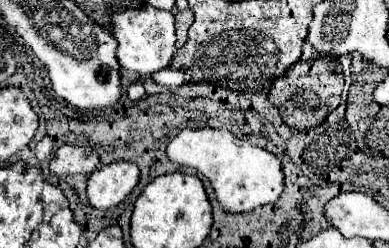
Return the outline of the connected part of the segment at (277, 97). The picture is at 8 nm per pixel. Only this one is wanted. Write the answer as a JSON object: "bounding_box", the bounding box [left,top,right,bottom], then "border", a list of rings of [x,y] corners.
{"bounding_box":[268,57,344,129],"border":[[[318,57],[310,61],[298,61],[296,65],[292,65],[284,77],[274,81],[268,99],[280,109],[280,115],[286,125],[294,129],[312,129],[320,125],[340,105],[342,85],[344,73],[340,61],[334,57]]]}

